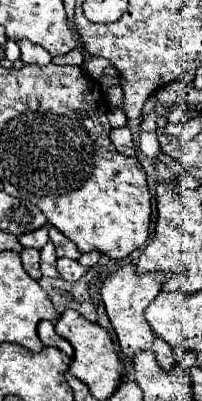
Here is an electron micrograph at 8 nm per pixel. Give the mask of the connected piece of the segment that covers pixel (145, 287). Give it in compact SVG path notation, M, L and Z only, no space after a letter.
M129 264L125 266L123 270L117 270L115 274L111 274L105 282L103 282L103 288L101 288L101 298L103 298L103 304L105 304L105 310L107 310L107 316L115 328L115 334L117 334L117 340L119 340L119 346L121 346L121 352L123 356L133 362L135 354L137 352L153 352L157 356L157 362L163 370L173 370L175 366L175 356L173 356L173 350L167 342L163 342L161 338L157 338L153 334L153 330L149 328L149 324L145 322L143 318L143 312L145 308L153 302L153 298L161 292L161 286L163 282L167 280L167 274L161 274L161 272L149 272L149 274L135 274L135 266Z

